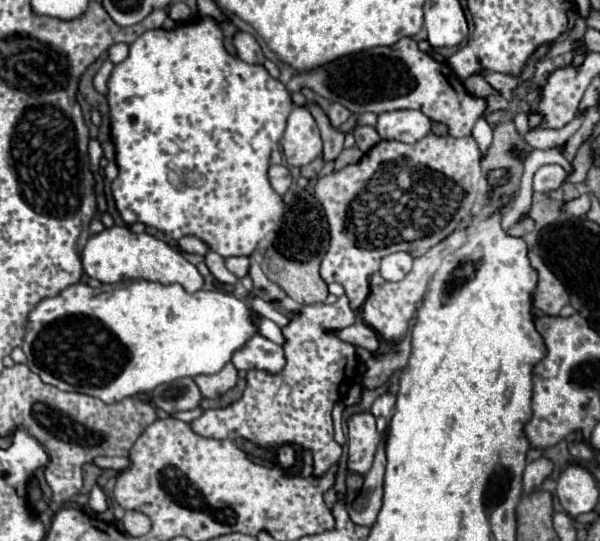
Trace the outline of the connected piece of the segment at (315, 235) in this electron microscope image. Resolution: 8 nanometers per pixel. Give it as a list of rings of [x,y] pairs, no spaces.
[[[293,195],[293,199],[285,205],[281,225],[273,231],[275,237],[271,237],[271,243],[265,247],[261,263],[263,273],[299,305],[323,303],[329,295],[325,281],[319,277],[321,259],[329,249],[329,225],[323,211],[315,207],[319,207],[319,203],[313,205],[313,199],[307,199],[307,195]]]

